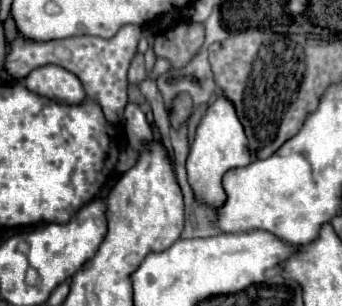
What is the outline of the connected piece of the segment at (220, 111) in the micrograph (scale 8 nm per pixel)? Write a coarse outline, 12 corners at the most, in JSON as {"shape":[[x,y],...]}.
{"shape":[[226,97],[202,115],[188,155],[198,199],[218,207],[222,175],[250,163]]}

